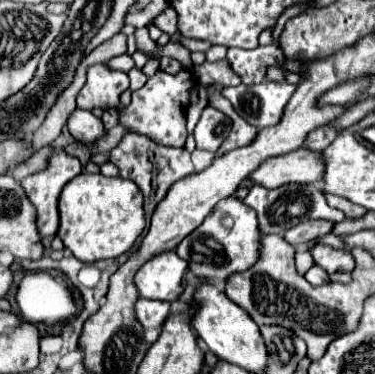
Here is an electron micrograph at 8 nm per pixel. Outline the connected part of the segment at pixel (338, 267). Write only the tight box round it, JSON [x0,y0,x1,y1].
[311,245,355,273]

